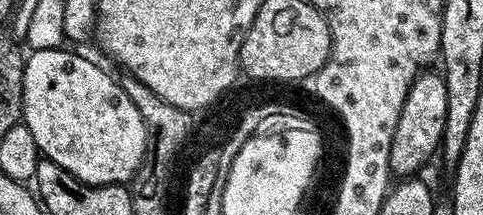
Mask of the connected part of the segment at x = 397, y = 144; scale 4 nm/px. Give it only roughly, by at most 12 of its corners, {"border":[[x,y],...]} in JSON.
{"border":[[423,71],[390,143],[390,170],[413,177],[439,151],[445,76]]}

